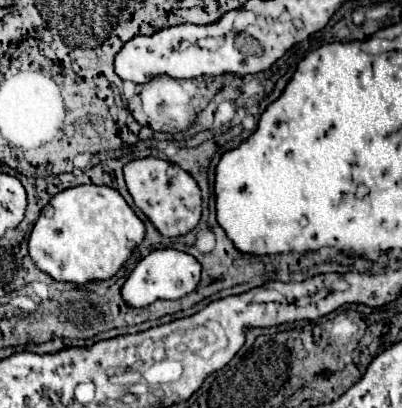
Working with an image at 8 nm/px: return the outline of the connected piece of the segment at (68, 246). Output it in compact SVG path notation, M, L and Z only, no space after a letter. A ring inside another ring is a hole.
M80 185L52 197L30 235L30 257L56 281L88 283L114 277L144 239L144 223L112 187Z

